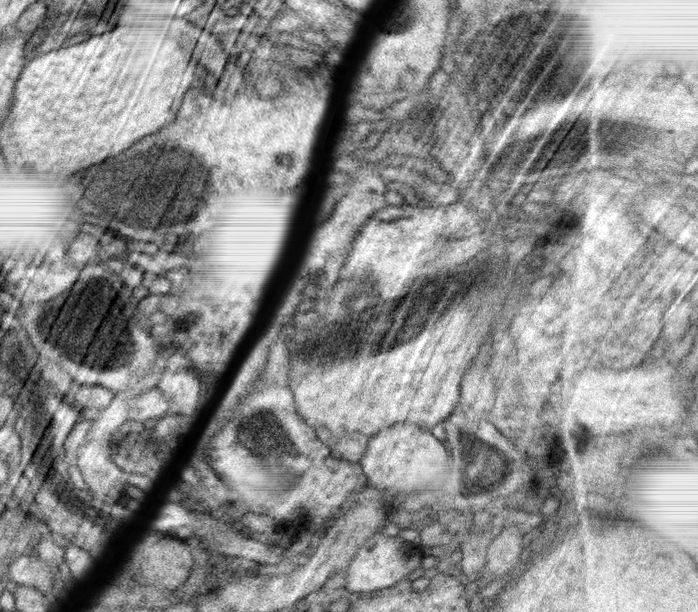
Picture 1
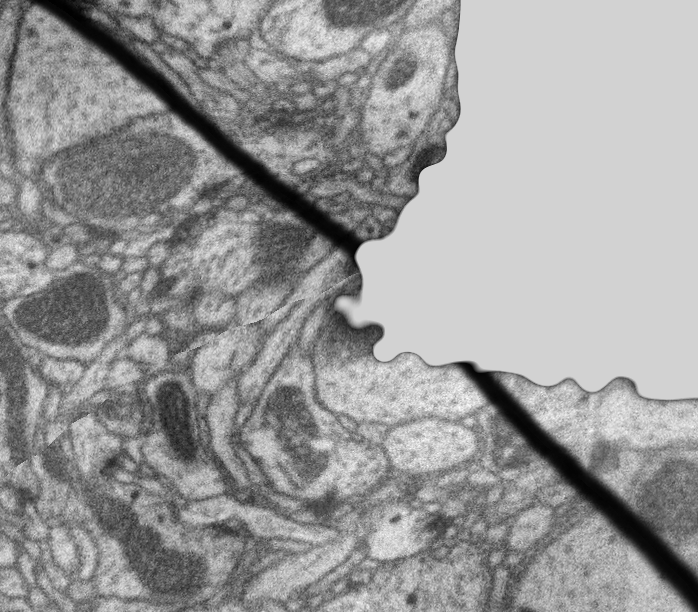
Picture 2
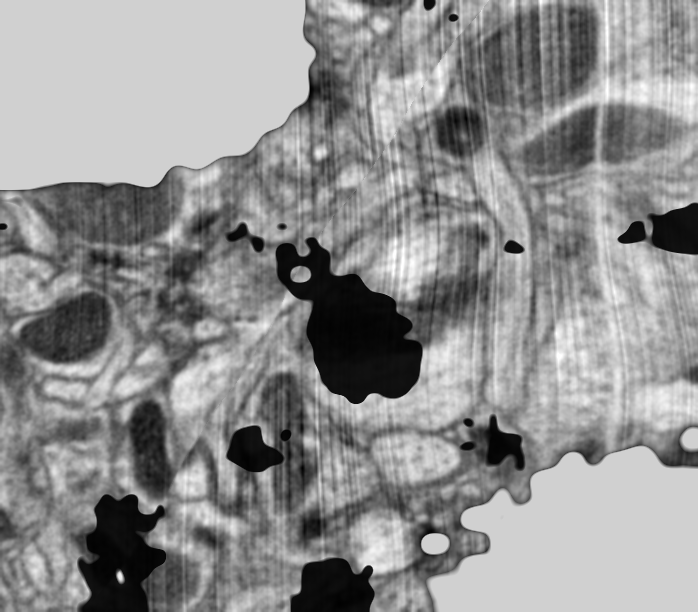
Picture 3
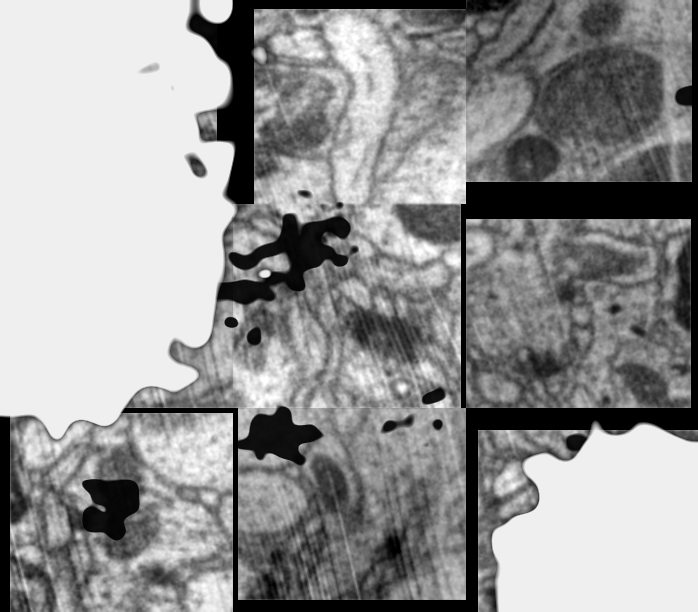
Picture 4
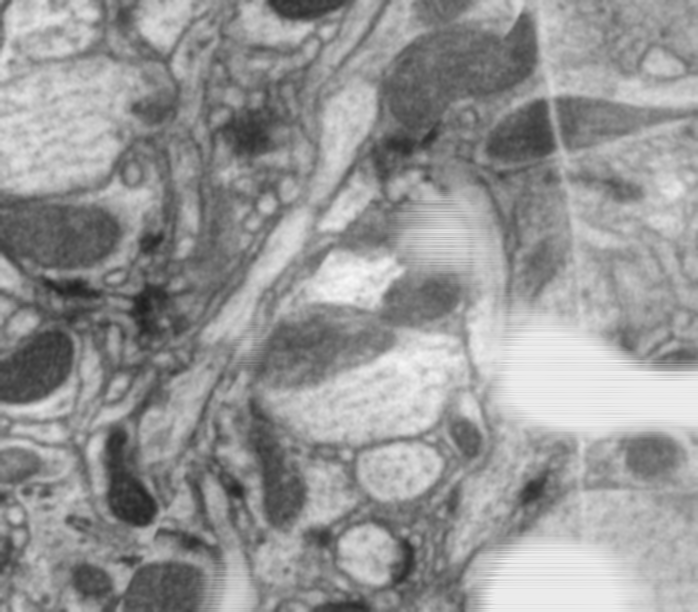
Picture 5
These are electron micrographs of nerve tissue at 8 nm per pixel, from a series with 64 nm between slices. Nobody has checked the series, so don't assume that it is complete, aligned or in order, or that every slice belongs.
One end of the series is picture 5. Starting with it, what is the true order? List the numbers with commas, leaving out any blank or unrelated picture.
5, 4, 3, 2, 1

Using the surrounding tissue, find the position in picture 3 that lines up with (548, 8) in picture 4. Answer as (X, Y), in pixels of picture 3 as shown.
(445, 7)

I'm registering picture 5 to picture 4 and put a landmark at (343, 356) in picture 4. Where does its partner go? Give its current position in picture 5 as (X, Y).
(211, 160)

